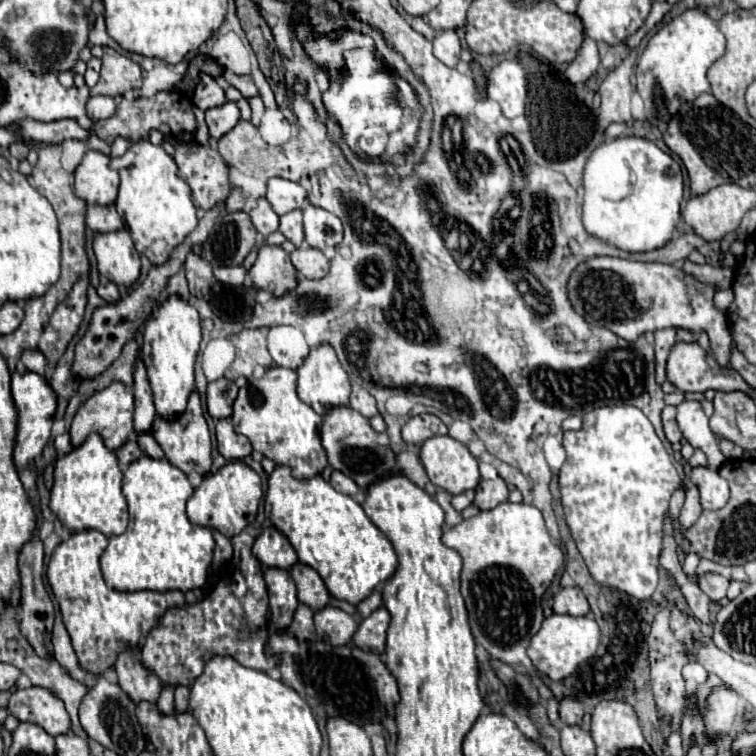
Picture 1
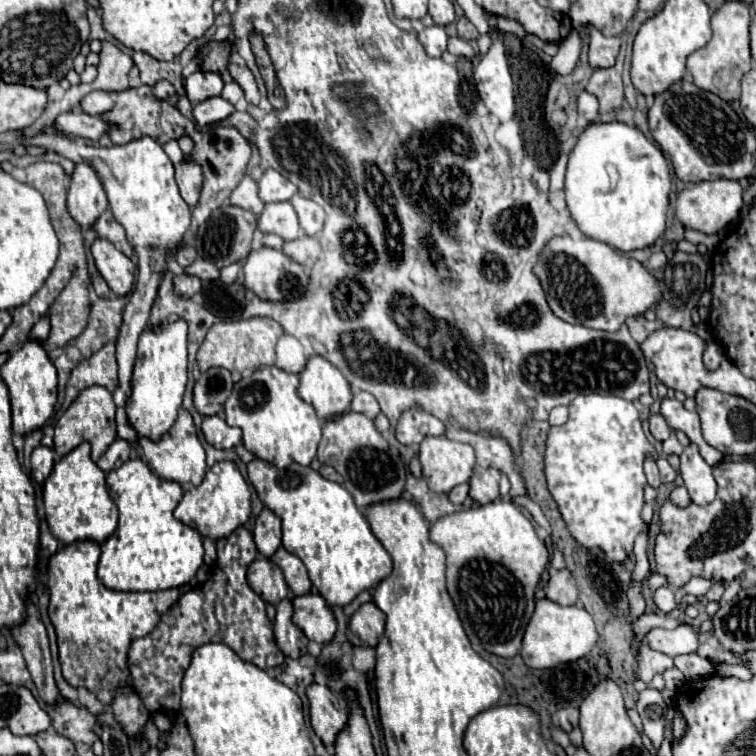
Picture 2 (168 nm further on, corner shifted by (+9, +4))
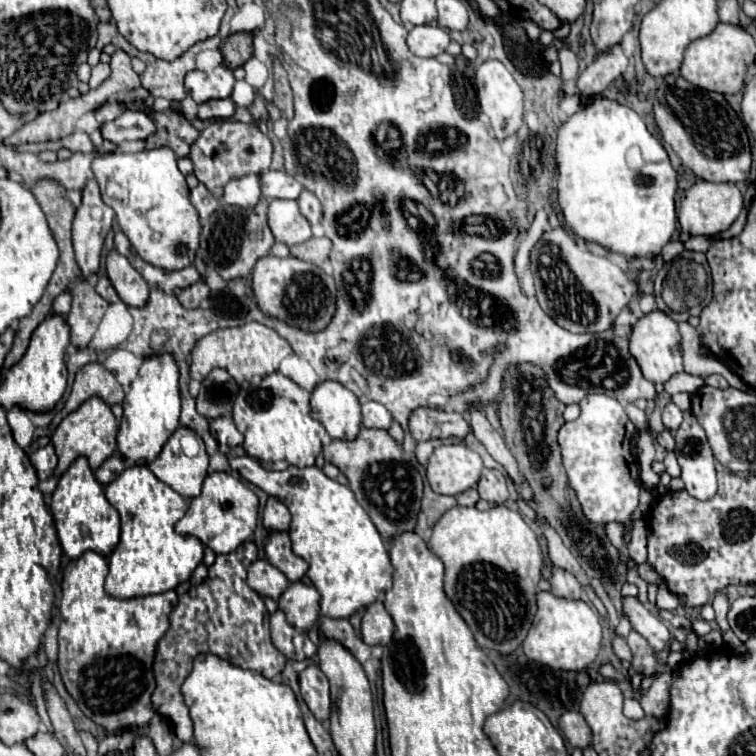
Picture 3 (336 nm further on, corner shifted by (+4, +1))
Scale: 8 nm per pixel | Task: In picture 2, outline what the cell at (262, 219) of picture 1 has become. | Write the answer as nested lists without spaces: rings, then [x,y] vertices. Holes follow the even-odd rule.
[[[245,176],[245,178],[239,182],[239,186],[233,190],[233,194],[231,194],[231,204],[253,212],[257,218],[261,216],[263,206],[265,206],[263,200],[259,198],[257,184],[255,184],[249,176]]]

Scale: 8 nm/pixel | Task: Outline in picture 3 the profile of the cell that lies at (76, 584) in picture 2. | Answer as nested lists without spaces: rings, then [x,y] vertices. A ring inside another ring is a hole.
[[[86,551],[82,557],[74,559],[68,563],[68,567],[64,569],[64,579],[62,579],[62,595],[58,603],[58,609],[61,616],[61,623],[58,627],[58,669],[60,669],[60,675],[62,675],[62,681],[66,685],[66,691],[74,697],[74,701],[78,703],[78,707],[82,709],[82,713],[92,719],[96,725],[104,727],[108,733],[116,733],[116,731],[122,731],[122,729],[128,729],[128,727],[136,727],[136,729],[144,729],[148,725],[148,721],[154,717],[154,709],[152,709],[152,693],[154,693],[154,687],[156,687],[156,679],[154,679],[154,673],[152,673],[152,663],[154,663],[154,655],[156,655],[156,647],[158,647],[158,641],[162,639],[162,635],[168,631],[170,627],[170,613],[172,613],[172,607],[178,603],[178,595],[176,591],[166,591],[166,593],[160,593],[160,595],[148,595],[148,597],[134,597],[134,599],[116,599],[112,595],[108,595],[104,591],[104,577],[108,575],[108,559],[96,551]]]

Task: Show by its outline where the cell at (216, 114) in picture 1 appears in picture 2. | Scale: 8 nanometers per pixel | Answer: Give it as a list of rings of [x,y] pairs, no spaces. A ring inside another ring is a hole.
[[[213,96],[205,102],[195,104],[193,108],[193,116],[197,120],[199,126],[207,126],[207,124],[217,124],[221,120],[225,120],[229,114],[233,114],[235,108],[233,104],[229,104],[225,98],[221,96]]]

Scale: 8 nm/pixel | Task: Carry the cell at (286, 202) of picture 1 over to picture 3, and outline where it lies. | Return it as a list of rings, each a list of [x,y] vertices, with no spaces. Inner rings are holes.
[[[266,171],[260,175],[262,195],[268,199],[298,199],[302,185],[286,171]]]

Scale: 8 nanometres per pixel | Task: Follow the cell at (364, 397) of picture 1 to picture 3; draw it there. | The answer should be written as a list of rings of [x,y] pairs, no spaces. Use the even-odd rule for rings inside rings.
[[[366,401],[362,405],[362,425],[374,429],[388,429],[392,423],[392,415],[386,411],[384,405],[376,401]]]

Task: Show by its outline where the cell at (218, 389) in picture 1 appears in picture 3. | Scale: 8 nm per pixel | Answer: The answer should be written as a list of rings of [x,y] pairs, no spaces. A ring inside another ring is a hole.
[[[214,369],[204,381],[196,397],[196,409],[202,417],[222,417],[232,411],[232,403],[238,395],[236,381],[222,369]]]

